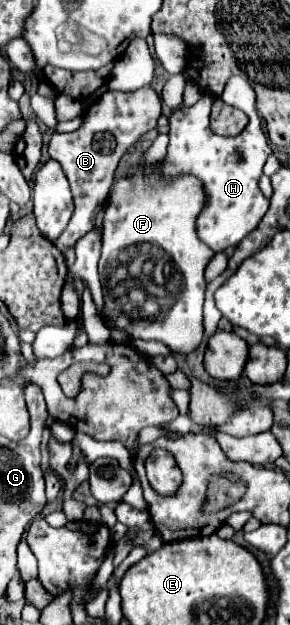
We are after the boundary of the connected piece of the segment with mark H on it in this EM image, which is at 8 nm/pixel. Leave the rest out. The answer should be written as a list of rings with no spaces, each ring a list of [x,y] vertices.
[[[204,93],[204,97],[196,105],[180,107],[172,113],[170,145],[168,155],[162,163],[162,171],[164,175],[192,173],[202,179],[210,195],[210,203],[206,205],[206,211],[202,211],[202,215],[198,217],[198,235],[214,251],[224,251],[226,247],[238,245],[250,231],[254,231],[268,209],[268,199],[258,189],[258,179],[272,149],[268,147],[260,117],[254,109],[248,111],[250,123],[240,135],[214,135],[208,127],[208,117],[216,97],[218,95]]]

